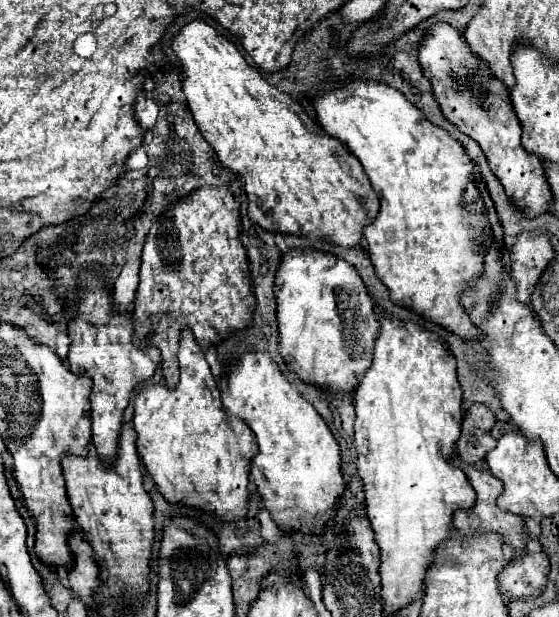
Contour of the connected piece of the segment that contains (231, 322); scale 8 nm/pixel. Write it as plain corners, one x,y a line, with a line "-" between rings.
204,186
172,202
150,226
142,250
140,284
132,316
138,344
148,334
154,334
152,344
162,350
164,380
170,388
178,384
176,354
184,326
190,326
198,344
206,348
250,324
254,294
250,290
246,248
238,240
238,218
240,200
232,194
230,186

